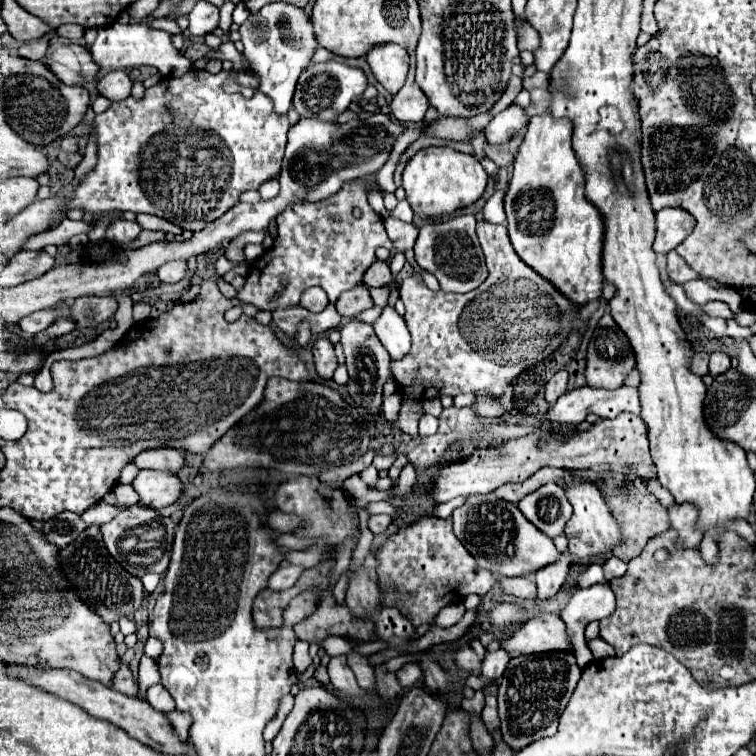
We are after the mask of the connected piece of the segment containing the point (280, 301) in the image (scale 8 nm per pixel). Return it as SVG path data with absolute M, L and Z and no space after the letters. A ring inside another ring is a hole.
M353 179L341 187L337 195L323 201L299 201L285 207L277 215L279 233L273 247L253 261L245 287L237 293L241 303L253 305L261 311L271 311L273 323L289 337L297 335L301 321L309 321L313 335L323 335L329 329L337 329L341 315L335 309L337 297L343 291L355 289L363 283L365 271L377 261L375 251L385 247L395 251L395 245L385 233L383 217L377 215L367 203L367 183L363 179ZM353 209L361 209L361 217L353 215ZM281 275L289 277L289 287L279 293ZM319 285L329 295L329 305L323 313L311 313L299 305L301 293L307 287Z

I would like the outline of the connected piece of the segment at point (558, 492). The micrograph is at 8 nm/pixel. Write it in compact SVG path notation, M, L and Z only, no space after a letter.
M547 483L543 489L529 493L519 501L521 513L551 539L563 533L573 507L565 497L565 491L557 483Z

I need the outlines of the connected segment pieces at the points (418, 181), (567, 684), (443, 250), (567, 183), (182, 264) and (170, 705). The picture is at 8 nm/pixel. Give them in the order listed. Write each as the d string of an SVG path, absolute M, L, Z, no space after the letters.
M427 147L413 155L403 169L403 189L407 201L419 217L441 217L451 215L475 203L487 187L487 173L473 155L453 151L449 147Z
M545 653L545 655L519 655L513 657L505 669L505 675L499 679L499 717L501 717L501 735L503 739L515 749L523 749L529 743L555 735L557 733L557 725L559 725L559 717L565 711L569 697L577 685L581 677L581 669L575 663L575 655L573 653Z
M459 215L447 221L425 223L415 241L415 261L425 271L433 273L443 291L467 293L477 289L487 279L487 267L479 239L475 235L475 215Z
M549 113L531 117L523 145L515 157L513 175L509 191L505 195L505 213L507 227L513 249L517 255L543 279L549 279L569 301L575 305L585 305L593 299L601 299L603 273L601 273L601 251L603 251L603 217L583 197L585 173L577 163L577 157L571 147L571 129L573 125L567 119L553 119Z
M183 259L169 261L157 271L157 275L159 275L161 283L179 283L186 276L187 268L187 261L183 261Z
M157 683L157 685L149 687L149 689L147 689L145 699L147 699L147 703L151 703L151 705L153 705L153 709L163 711L163 713L169 713L169 711L173 711L173 709L175 709L175 701L173 701L171 693L169 693L161 683Z

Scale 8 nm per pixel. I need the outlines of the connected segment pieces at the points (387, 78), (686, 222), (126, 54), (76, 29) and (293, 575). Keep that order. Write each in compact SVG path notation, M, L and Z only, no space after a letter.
M377 45L367 53L367 63L375 75L375 79L391 93L395 95L409 71L409 55L399 45Z
M665 207L657 213L657 237L653 243L655 253L667 255L679 243L683 243L695 227L695 219L677 207Z
M113 23L109 27L103 27L99 29L99 35L89 51L95 63L101 65L103 69L129 69L129 67L133 69L141 65L151 65L151 67L157 67L157 71L163 77L183 77L193 69L193 63L173 47L171 33L153 29L149 23L135 23L135 25Z
M61 25L61 27L57 29L57 33L59 33L61 37L65 37L65 39L73 39L73 41L77 41L77 39L83 37L85 29L79 27L79 25Z
M289 565L289 567L277 569L277 571L271 575L271 579L269 579L269 589L277 591L277 589L287 589L287 587L291 587L291 585L299 579L299 575L301 575L303 571L305 571L305 569L303 569L301 565Z

